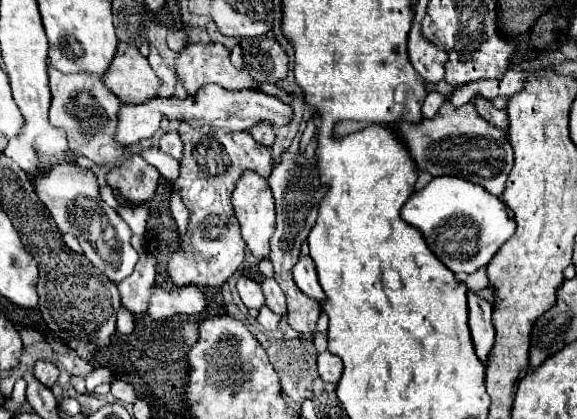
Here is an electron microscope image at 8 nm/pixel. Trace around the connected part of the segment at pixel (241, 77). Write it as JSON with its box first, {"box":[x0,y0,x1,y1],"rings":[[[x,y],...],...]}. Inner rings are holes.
{"box":[174,43,260,95],"rings":[[[188,43],[178,51],[176,61],[174,61],[176,75],[180,77],[184,89],[188,95],[196,95],[196,91],[202,85],[216,83],[228,91],[238,91],[238,89],[258,89],[260,83],[254,81],[246,71],[240,71],[232,65],[230,61],[230,51],[222,43]]]}

